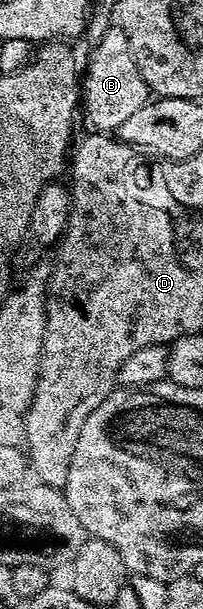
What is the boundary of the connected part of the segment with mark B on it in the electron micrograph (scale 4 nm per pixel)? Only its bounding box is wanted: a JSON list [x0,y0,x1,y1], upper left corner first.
[83,26,151,130]

